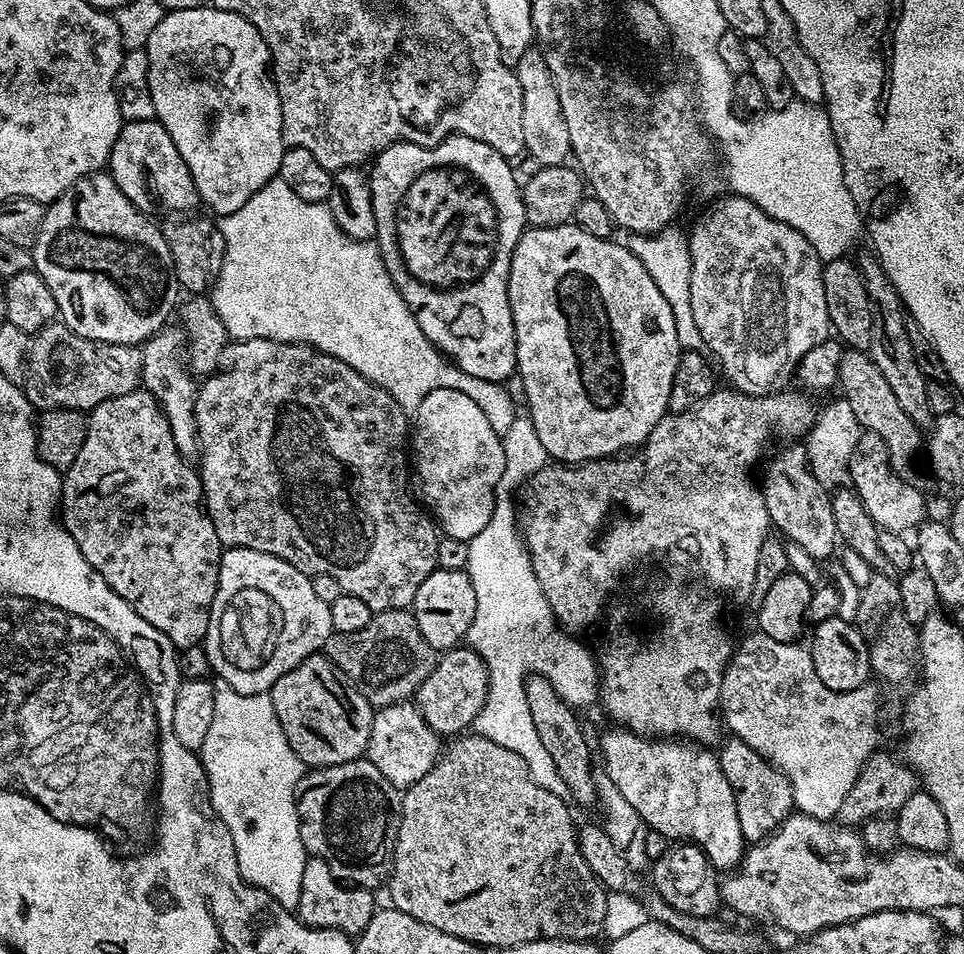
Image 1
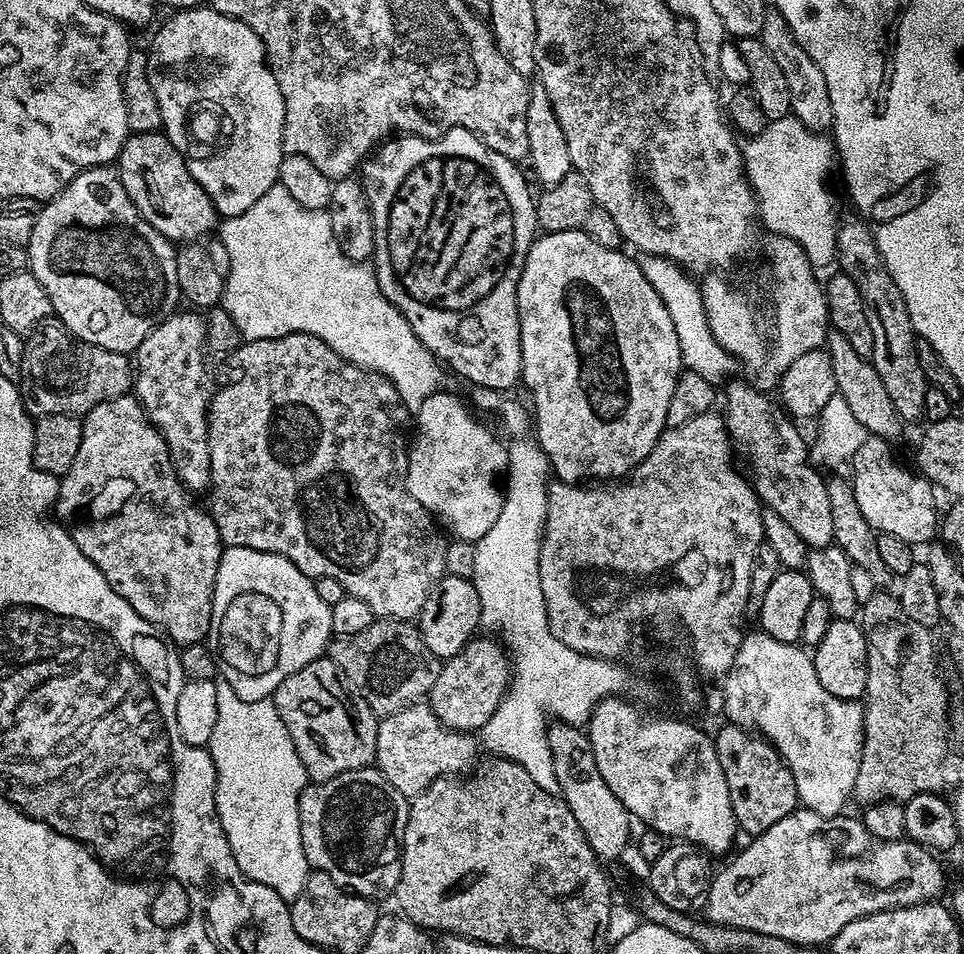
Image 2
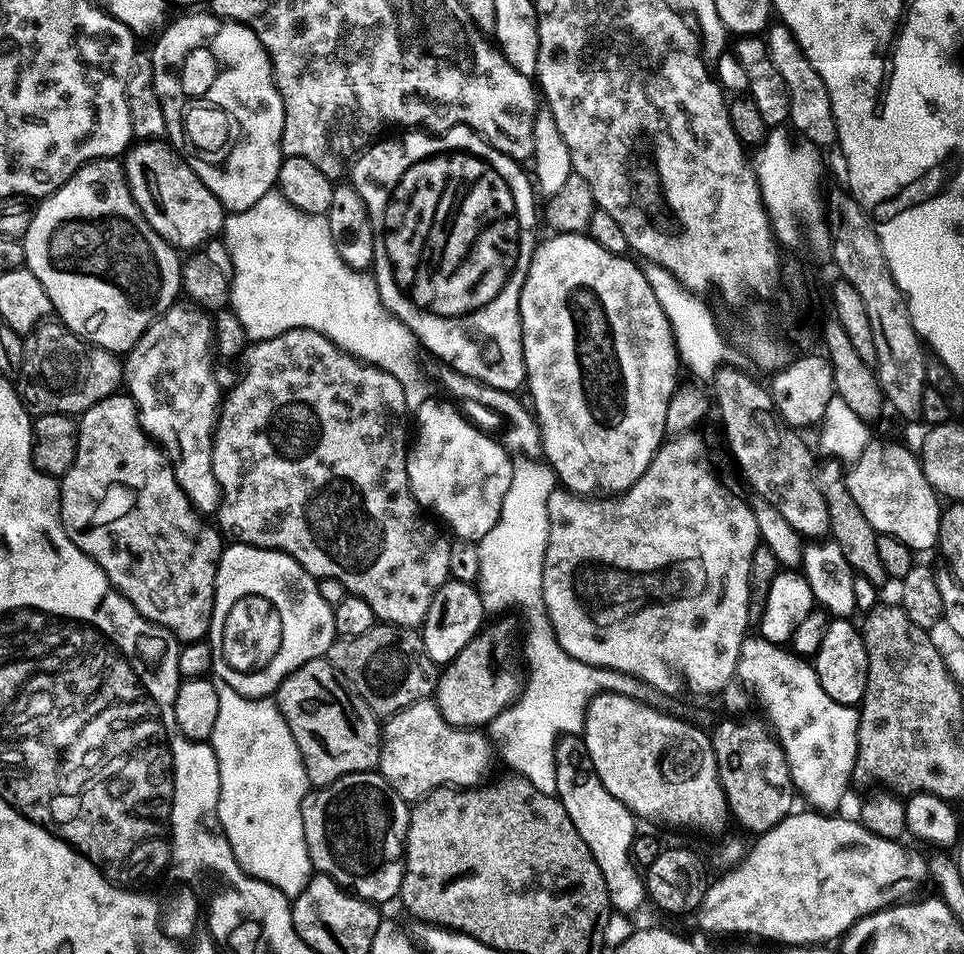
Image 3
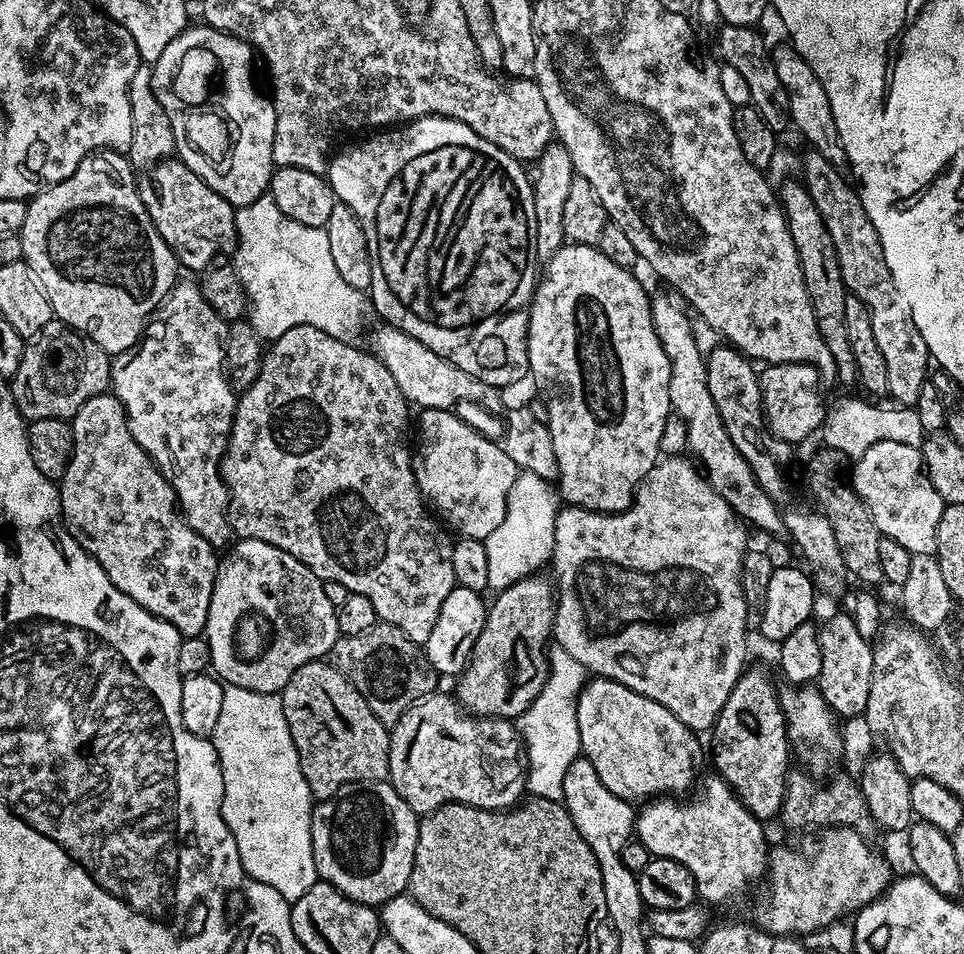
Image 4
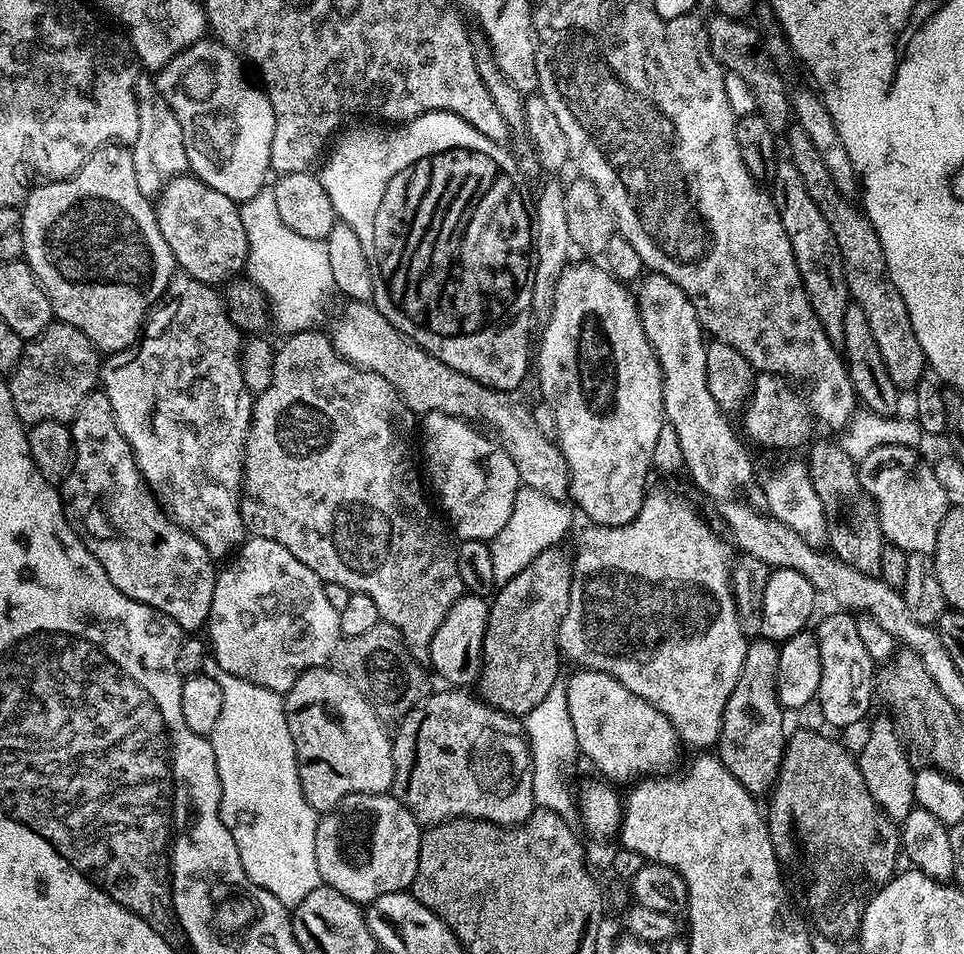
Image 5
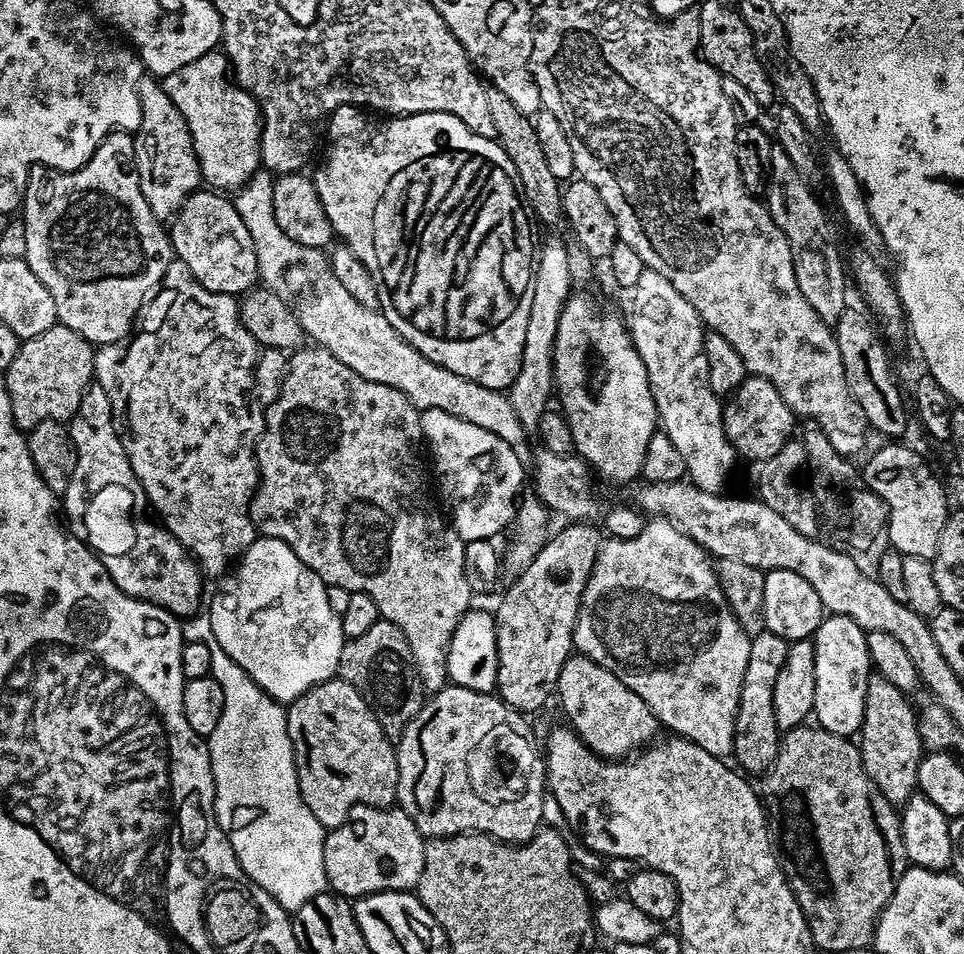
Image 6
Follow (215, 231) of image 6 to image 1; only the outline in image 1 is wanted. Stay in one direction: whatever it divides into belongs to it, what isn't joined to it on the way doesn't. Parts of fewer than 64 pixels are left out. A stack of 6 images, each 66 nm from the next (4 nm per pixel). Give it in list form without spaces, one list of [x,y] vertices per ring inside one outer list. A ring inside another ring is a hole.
[[[157,119],[127,121],[110,150],[106,168],[118,190],[145,214],[151,213],[155,200],[168,212],[188,212],[198,204],[194,178],[170,134]]]

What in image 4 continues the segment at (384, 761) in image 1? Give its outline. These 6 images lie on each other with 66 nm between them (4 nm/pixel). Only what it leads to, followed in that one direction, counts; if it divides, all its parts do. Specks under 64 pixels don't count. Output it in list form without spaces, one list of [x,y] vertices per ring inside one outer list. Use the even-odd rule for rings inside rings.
[[[440,695],[425,696],[423,700],[409,706],[401,714],[399,720],[391,725],[388,738],[388,780],[392,785],[392,789],[407,802],[410,810],[414,810],[417,814],[433,812],[444,804],[465,804],[466,806],[474,806],[491,812],[503,812],[517,807],[526,792],[526,764],[522,759],[522,737],[517,725],[512,720],[471,715],[465,712],[451,695],[448,695],[449,697]]]

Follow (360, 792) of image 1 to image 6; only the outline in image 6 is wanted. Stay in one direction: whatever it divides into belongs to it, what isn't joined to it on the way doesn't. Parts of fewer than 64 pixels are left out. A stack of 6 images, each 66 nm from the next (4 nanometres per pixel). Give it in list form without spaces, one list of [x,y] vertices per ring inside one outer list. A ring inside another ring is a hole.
[[[359,804],[342,826],[324,838],[324,865],[328,888],[339,896],[359,898],[375,892],[406,892],[422,878],[425,837],[399,806],[375,808]]]

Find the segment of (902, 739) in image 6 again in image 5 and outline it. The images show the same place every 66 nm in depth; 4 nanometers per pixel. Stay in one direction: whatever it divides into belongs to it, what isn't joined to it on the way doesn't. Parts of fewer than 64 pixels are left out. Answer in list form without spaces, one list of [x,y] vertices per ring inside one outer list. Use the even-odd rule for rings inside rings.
[[[891,715],[880,716],[869,726],[864,749],[858,752],[858,763],[862,779],[866,781],[866,790],[870,790],[870,798],[878,802],[878,806],[892,821],[903,822],[916,807],[914,778],[917,769],[908,754],[905,737]]]

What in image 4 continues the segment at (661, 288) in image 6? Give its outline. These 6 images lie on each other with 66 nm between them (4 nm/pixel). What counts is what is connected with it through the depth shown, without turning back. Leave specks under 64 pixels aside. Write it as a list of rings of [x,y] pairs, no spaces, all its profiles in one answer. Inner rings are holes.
[[[664,292],[657,295],[655,293],[650,298],[651,320],[654,322],[655,333],[662,342],[666,356],[670,359],[670,400],[673,413],[685,422],[687,449],[699,464],[711,488],[721,494],[739,518],[753,529],[756,527],[772,536],[784,536],[787,531],[777,501],[772,500],[762,490],[762,486],[758,485],[758,480],[754,478],[749,464],[731,441],[721,414],[714,405],[706,382],[705,357],[698,350],[695,342],[691,315],[683,303],[680,303],[671,293]]]

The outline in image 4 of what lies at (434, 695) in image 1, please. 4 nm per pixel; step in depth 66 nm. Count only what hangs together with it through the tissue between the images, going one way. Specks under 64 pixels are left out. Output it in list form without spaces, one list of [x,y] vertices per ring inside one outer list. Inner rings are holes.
[[[533,574],[495,593],[496,601],[487,605],[488,617],[484,629],[472,651],[472,662],[455,681],[455,699],[465,712],[501,720],[520,717],[538,698],[550,671],[550,641],[552,623],[556,620],[556,590],[553,581],[544,574]]]

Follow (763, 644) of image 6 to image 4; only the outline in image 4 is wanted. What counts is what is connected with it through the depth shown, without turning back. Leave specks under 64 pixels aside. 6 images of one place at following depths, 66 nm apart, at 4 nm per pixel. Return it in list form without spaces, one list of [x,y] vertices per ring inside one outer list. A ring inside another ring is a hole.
[[[745,667],[744,673],[738,678],[730,698],[726,698],[726,706],[716,719],[716,725],[710,729],[712,748],[710,744],[710,760],[716,763],[715,775],[722,779],[734,790],[736,797],[761,822],[775,821],[784,805],[784,795],[788,789],[788,756],[790,760],[790,745],[788,742],[788,724],[784,720],[784,711],[780,705],[778,688],[772,685],[768,672],[764,668]]]

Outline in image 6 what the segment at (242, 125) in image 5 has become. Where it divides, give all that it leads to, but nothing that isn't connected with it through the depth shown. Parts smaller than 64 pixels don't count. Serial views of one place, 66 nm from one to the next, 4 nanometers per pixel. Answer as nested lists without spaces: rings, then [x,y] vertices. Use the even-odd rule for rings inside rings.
[[[209,50],[194,62],[167,73],[162,83],[190,130],[203,181],[218,190],[239,189],[259,171],[262,121],[260,107],[253,96],[231,80],[226,55]]]

